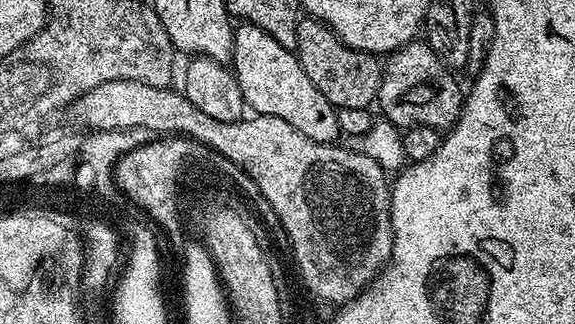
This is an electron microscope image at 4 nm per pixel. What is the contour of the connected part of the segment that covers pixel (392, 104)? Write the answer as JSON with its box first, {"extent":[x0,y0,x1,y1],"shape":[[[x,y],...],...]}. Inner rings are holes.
{"extent":[377,39,464,131],"shape":[[[416,39],[402,45],[386,58],[383,78],[377,98],[378,108],[383,108],[382,116],[399,129],[406,131],[415,125],[424,125],[446,131],[454,125],[463,109],[464,90],[459,90],[456,75],[426,40]]]}

